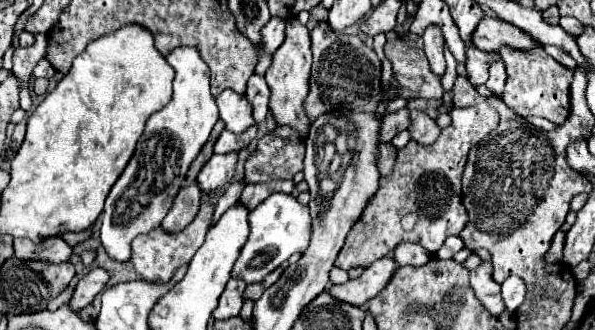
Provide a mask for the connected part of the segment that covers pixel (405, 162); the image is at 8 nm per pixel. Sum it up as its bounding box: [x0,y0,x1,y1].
[336,102,498,270]

